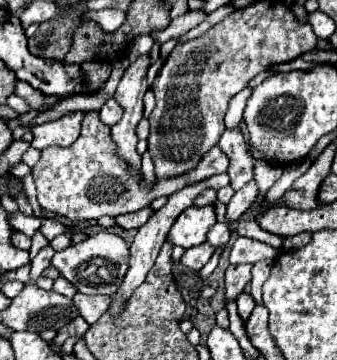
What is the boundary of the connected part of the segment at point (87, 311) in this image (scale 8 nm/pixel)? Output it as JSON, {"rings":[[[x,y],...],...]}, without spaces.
{"rings":[[[77,293],[73,297],[73,302],[86,322],[91,325],[95,323],[103,314],[102,310],[107,310],[112,302],[113,296],[105,295],[85,295]]]}

